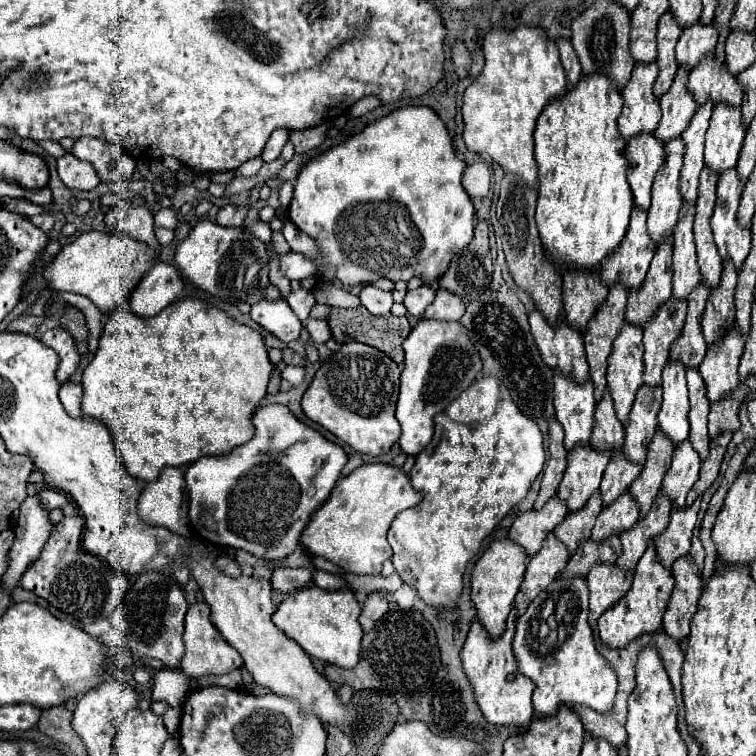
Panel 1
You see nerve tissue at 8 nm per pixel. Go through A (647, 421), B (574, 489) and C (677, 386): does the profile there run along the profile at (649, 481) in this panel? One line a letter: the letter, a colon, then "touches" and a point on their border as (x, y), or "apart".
A: touches (649, 445)
B: apart
C: touches (666, 436)

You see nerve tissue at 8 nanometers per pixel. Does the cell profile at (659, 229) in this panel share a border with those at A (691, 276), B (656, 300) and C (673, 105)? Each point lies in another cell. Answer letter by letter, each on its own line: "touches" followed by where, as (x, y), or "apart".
A: touches (677, 221)
B: touches (663, 241)
C: touches (673, 139)

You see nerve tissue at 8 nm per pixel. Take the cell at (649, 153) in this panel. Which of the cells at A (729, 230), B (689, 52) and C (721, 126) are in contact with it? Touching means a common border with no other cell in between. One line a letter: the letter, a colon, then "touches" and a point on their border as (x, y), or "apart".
A: apart
B: apart
C: apart

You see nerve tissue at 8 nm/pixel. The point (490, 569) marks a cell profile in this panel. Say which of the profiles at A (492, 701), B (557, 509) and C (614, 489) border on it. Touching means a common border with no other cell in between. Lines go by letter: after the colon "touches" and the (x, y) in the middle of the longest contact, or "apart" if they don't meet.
A: touches (486, 628)
B: touches (520, 545)
C: apart

